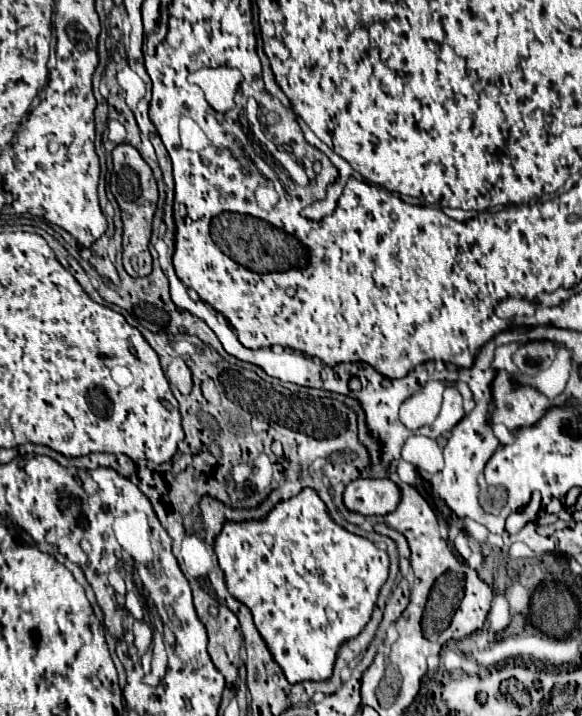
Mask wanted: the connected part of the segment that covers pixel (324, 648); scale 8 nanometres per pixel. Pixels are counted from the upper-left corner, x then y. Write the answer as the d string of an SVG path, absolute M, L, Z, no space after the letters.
M304 488L288 500L280 500L262 520L226 520L214 540L214 552L228 592L250 608L256 630L290 684L332 678L340 646L356 638L370 622L390 566L386 550L376 548L368 538L348 532L330 518L326 504L314 488Z

